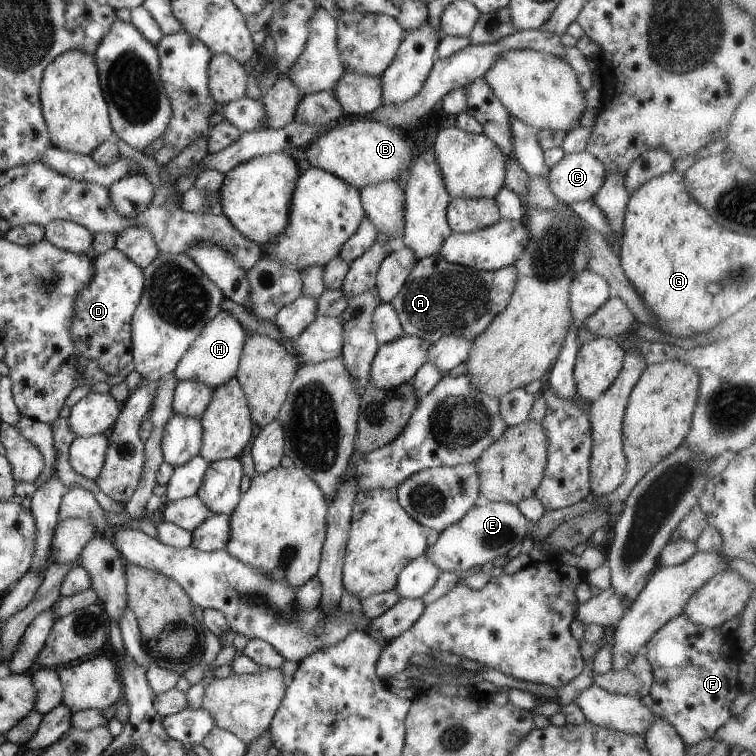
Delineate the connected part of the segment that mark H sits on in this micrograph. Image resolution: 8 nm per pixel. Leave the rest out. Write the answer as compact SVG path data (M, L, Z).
M222 309L222 312L218 316L214 316L204 326L202 332L196 336L190 348L184 352L184 356L180 359L172 375L178 380L202 382L216 390L218 386L226 384L228 380L237 375L238 363L246 340L246 331L242 324L236 320L234 314Z

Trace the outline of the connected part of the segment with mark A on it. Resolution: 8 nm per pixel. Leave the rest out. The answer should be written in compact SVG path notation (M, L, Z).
M434 254L415 263L404 286L391 304L400 317L405 334L418 336L429 343L434 343L449 334L474 340L508 306L510 296L516 290L516 280L518 280L518 268L515 264L495 271L479 271L461 264L446 262L442 256Z

